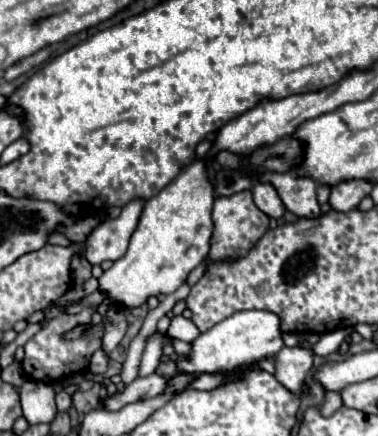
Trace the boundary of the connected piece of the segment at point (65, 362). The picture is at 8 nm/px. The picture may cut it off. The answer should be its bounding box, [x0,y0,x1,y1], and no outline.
[22,308,102,382]

